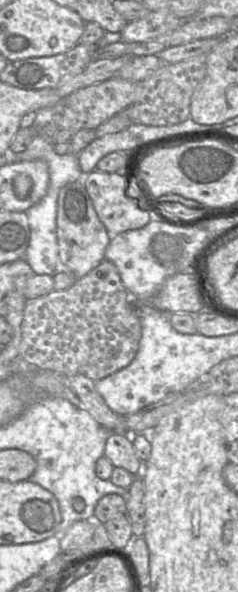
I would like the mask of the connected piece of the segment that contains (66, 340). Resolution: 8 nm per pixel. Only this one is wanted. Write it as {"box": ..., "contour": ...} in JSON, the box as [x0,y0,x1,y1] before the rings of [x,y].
{"box":[19,259,142,381],"contour":[[[106,259],[69,289],[52,290],[44,296],[26,300],[21,330],[19,357],[35,369],[50,370],[65,376],[84,375],[93,381],[129,365],[137,354],[142,334],[133,299],[123,285],[116,265]]]}

